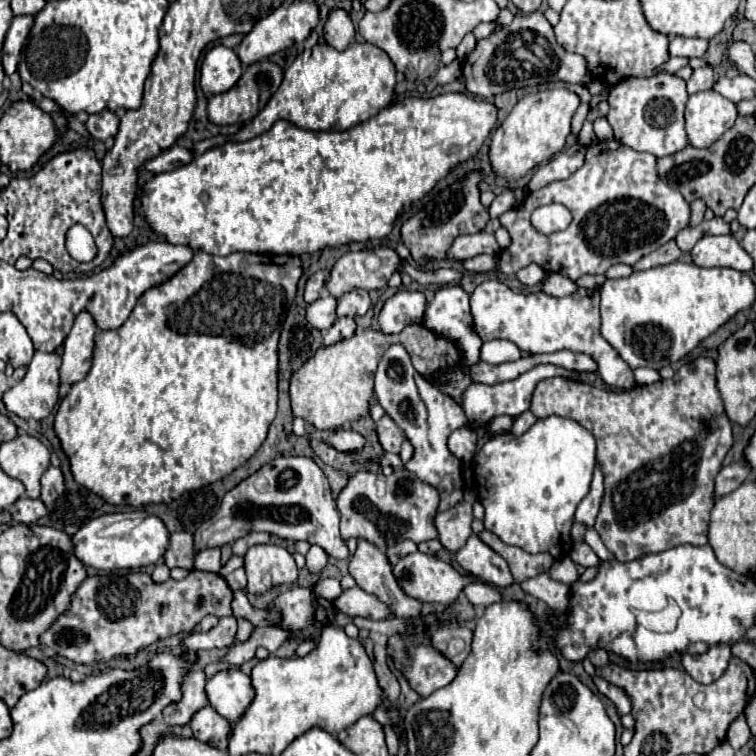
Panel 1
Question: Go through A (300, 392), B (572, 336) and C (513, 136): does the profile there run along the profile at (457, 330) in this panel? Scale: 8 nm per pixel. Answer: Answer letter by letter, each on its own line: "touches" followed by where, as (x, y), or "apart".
A: touches (445, 338)
B: touches (472, 320)
C: apart

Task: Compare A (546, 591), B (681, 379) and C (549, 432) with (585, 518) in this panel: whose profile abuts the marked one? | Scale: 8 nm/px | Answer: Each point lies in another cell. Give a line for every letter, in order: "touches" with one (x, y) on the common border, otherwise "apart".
A: apart
B: touches (603, 493)
C: touches (586, 494)

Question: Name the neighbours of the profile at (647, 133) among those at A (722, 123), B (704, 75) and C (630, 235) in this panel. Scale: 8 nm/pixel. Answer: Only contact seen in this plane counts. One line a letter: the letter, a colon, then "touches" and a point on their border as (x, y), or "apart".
A: touches (685, 121)
B: touches (685, 88)
C: touches (635, 149)

